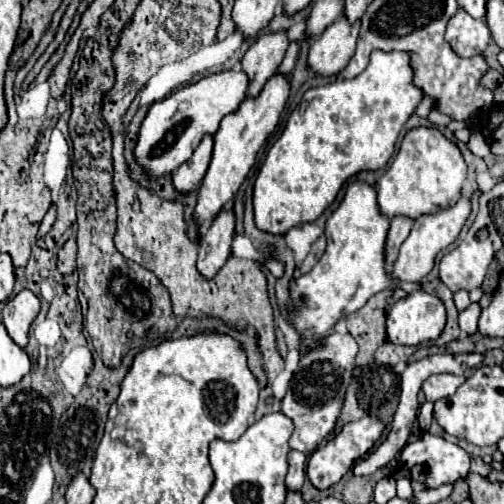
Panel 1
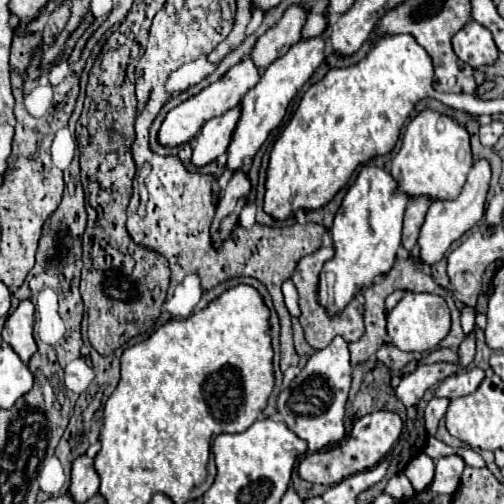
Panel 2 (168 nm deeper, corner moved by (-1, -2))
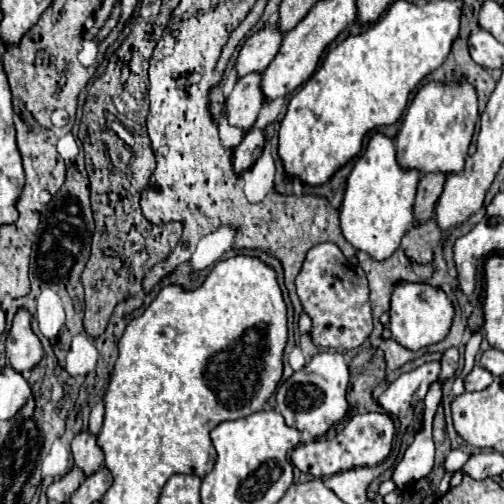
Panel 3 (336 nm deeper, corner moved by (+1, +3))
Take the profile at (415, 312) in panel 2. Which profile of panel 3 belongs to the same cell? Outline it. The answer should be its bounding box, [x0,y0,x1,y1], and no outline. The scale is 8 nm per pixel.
[390,283,454,351]

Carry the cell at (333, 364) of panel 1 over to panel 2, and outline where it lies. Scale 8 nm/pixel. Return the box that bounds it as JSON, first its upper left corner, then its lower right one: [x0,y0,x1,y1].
[278,338,352,452]

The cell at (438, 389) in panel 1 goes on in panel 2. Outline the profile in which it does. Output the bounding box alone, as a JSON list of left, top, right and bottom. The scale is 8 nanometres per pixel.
[434,368,484,398]

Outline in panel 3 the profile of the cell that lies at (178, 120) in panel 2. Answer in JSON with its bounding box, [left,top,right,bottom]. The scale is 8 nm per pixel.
[236,25,284,77]

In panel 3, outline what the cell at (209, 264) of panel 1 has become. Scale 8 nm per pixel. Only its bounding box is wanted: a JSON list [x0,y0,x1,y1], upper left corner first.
[234,129,264,175]

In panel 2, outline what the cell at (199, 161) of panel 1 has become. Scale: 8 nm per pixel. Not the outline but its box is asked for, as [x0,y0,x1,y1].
[192,106,240,168]

